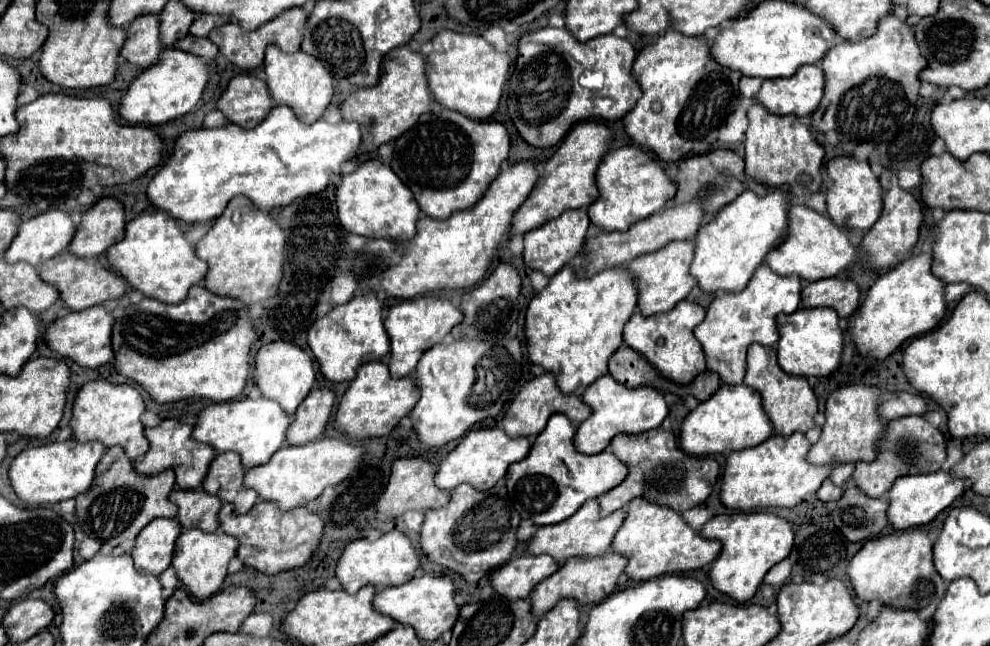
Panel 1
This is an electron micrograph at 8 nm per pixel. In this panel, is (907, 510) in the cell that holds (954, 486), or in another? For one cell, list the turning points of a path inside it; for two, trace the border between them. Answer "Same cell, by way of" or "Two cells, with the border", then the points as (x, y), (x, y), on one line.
Same cell, by way of (919, 511)

